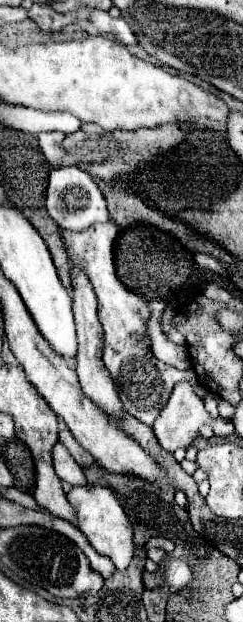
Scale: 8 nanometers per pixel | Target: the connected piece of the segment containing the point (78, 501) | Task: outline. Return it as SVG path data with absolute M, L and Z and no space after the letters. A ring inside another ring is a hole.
M89 483L89 485L73 487L67 493L67 499L69 499L69 503L75 509L77 527L85 533L85 537L95 547L95 551L99 555L109 557L115 563L115 567L119 571L123 571L131 563L133 551L135 551L135 545L133 545L133 525L127 519L127 515L123 511L123 507L119 505L117 497L113 495L113 491L109 487L101 487L101 485L91 485Z

